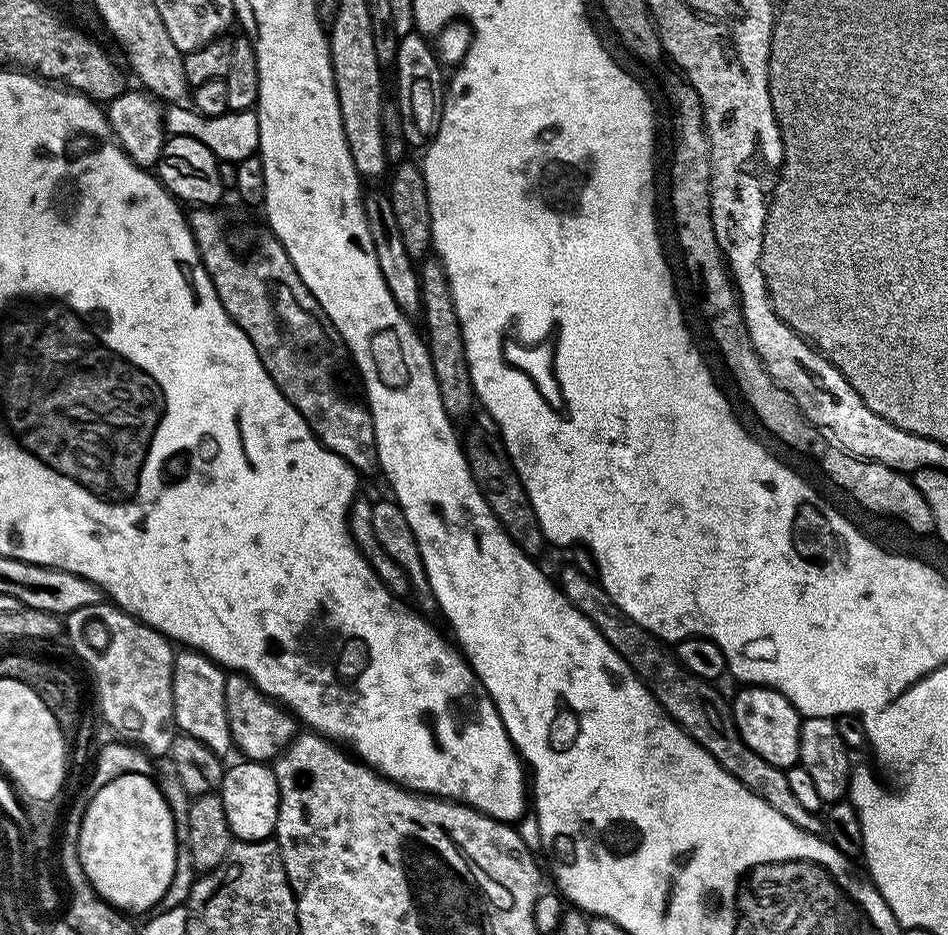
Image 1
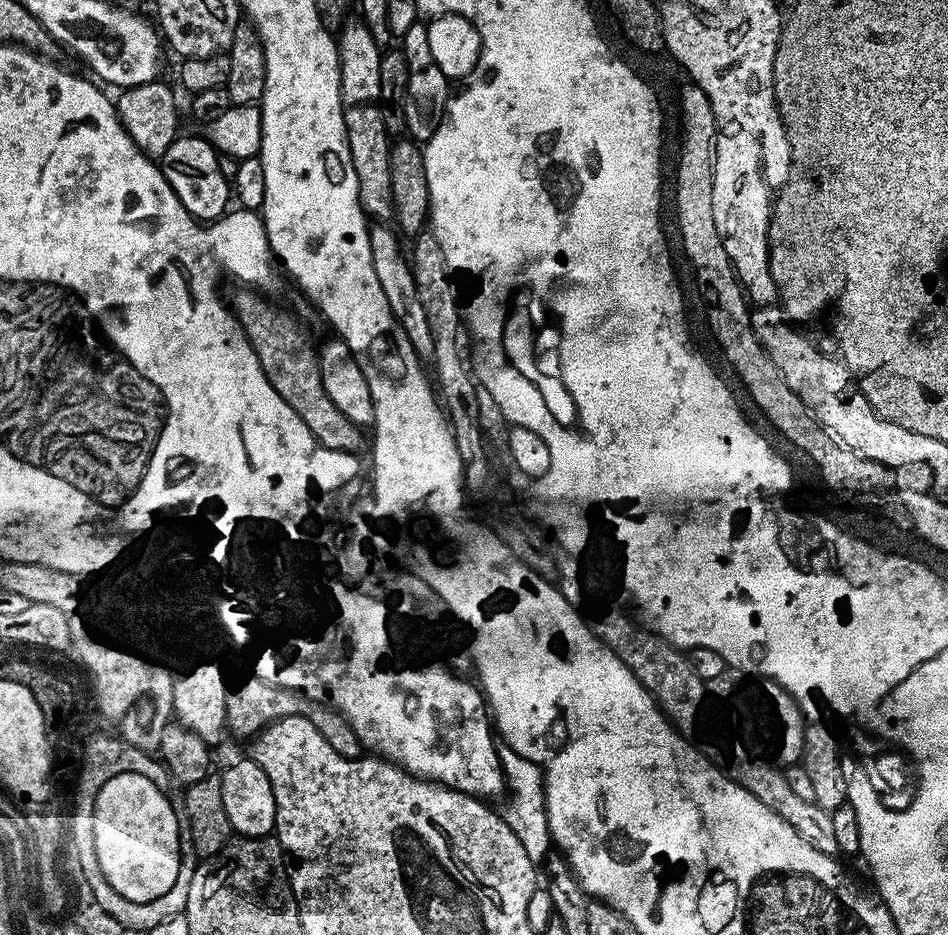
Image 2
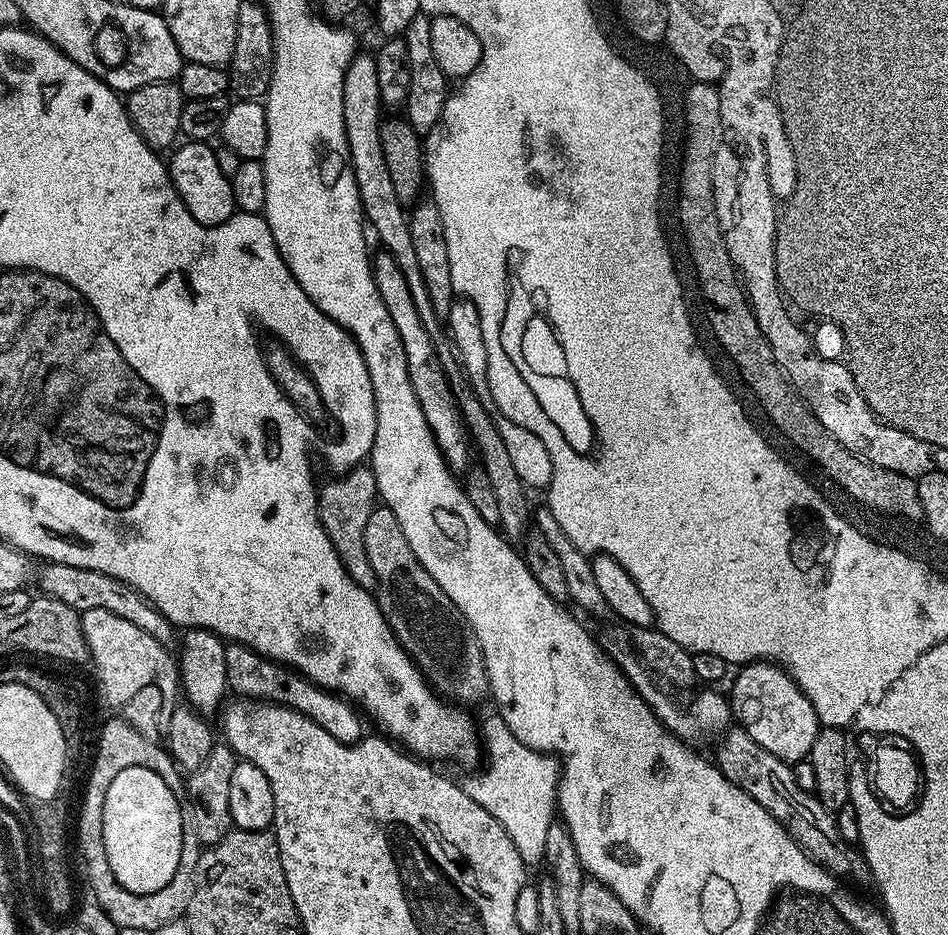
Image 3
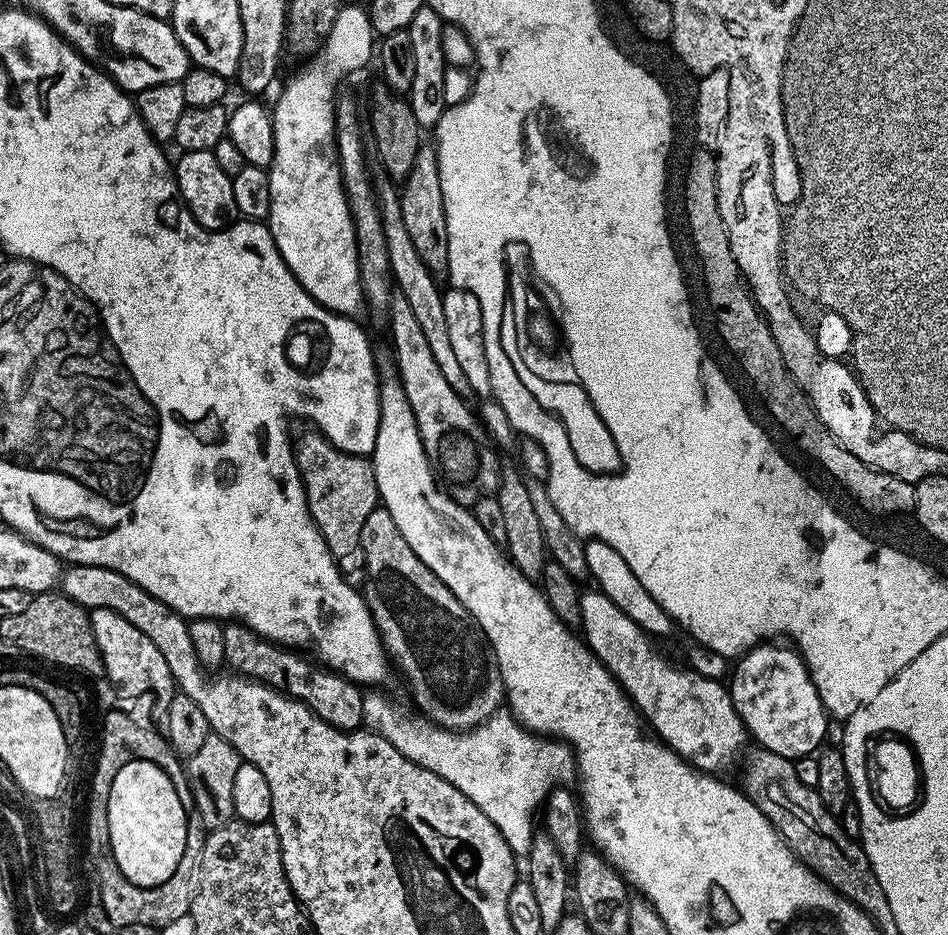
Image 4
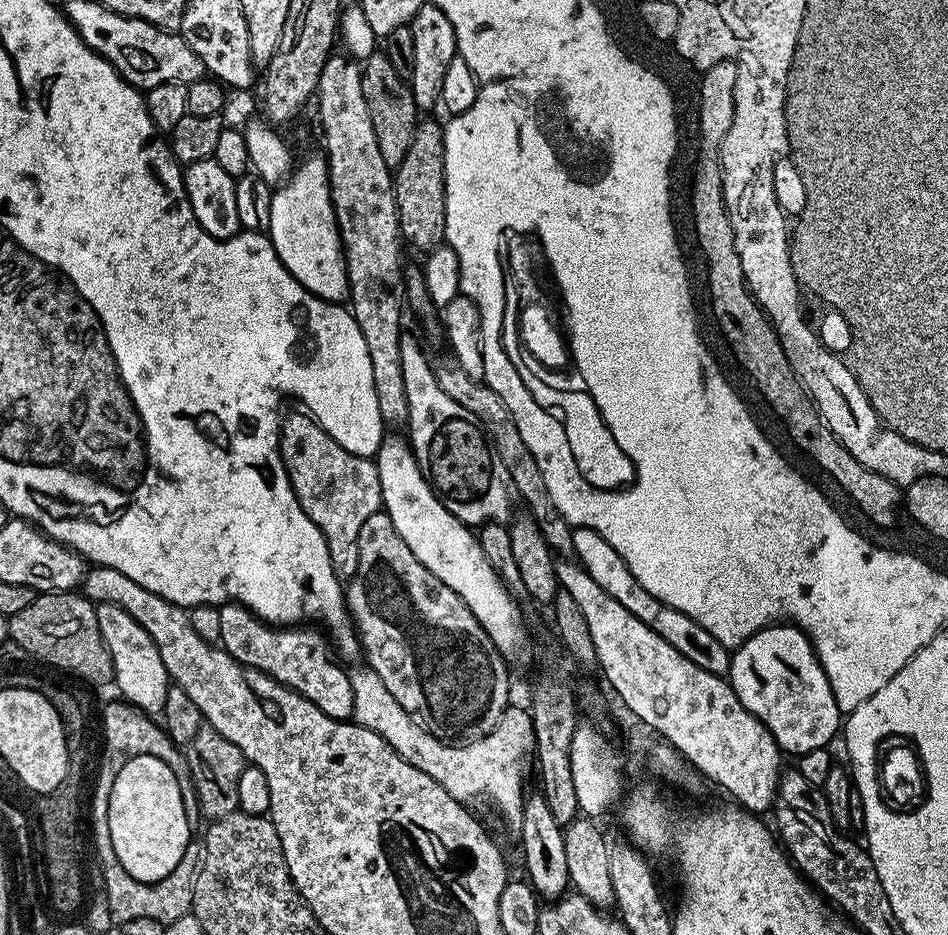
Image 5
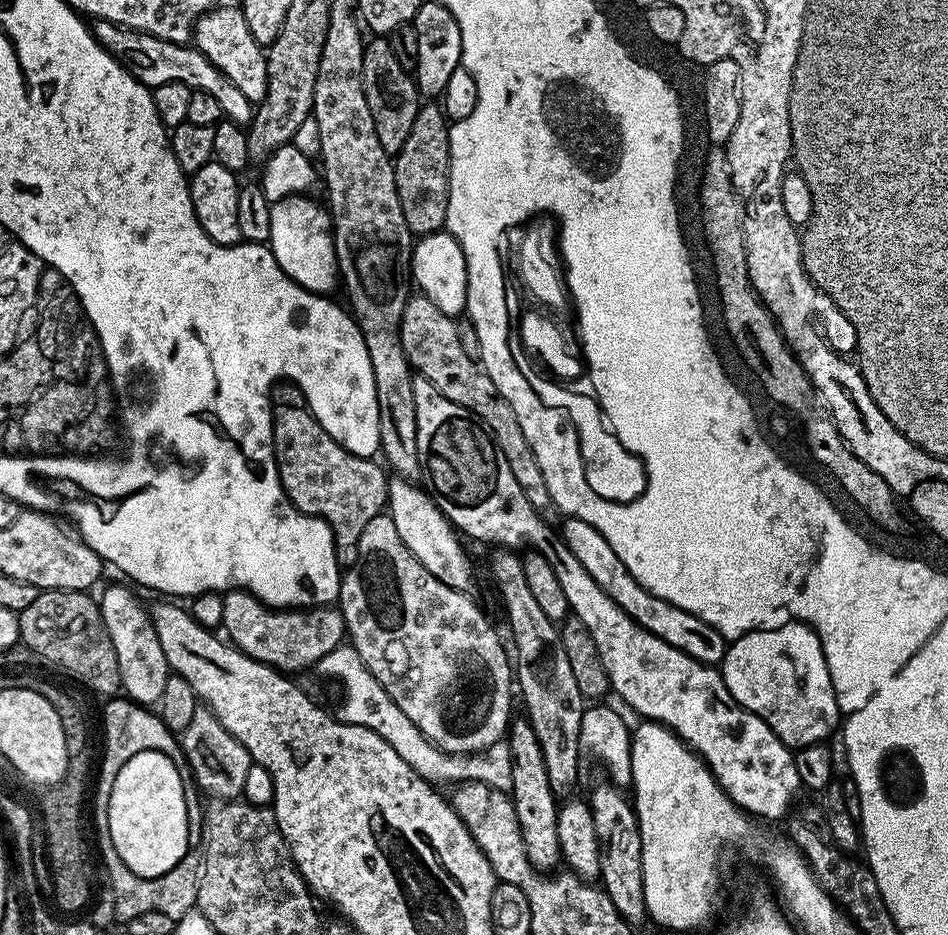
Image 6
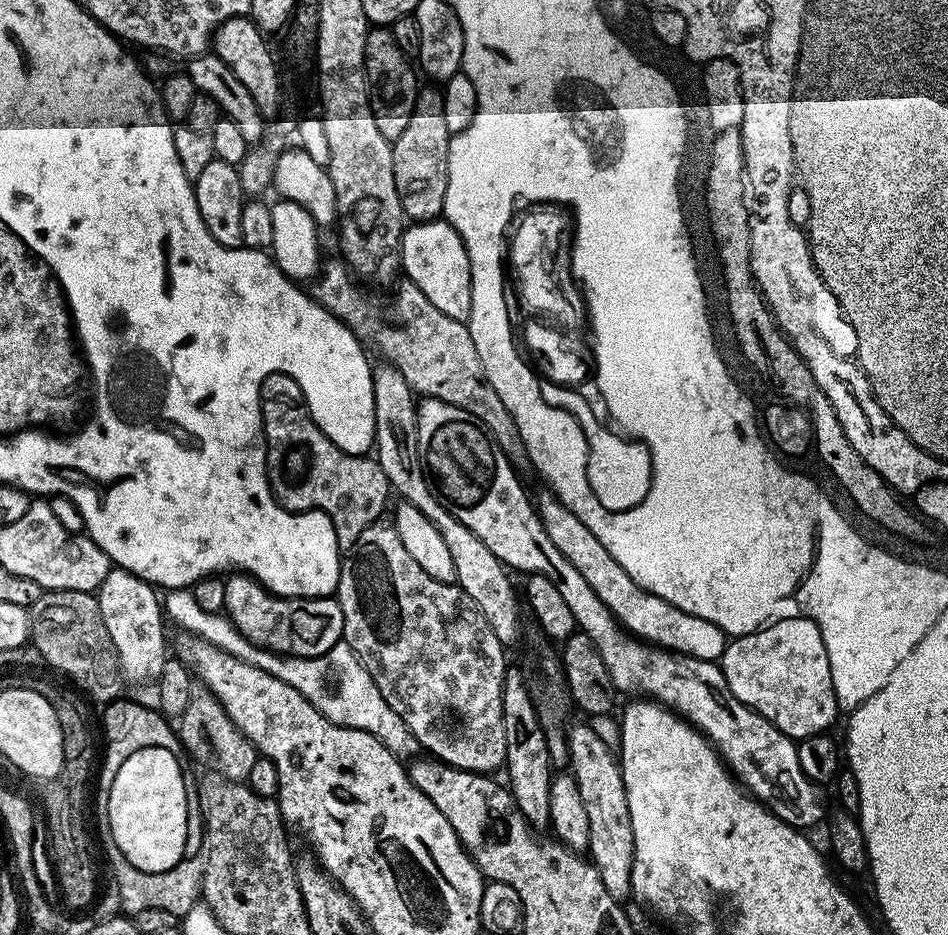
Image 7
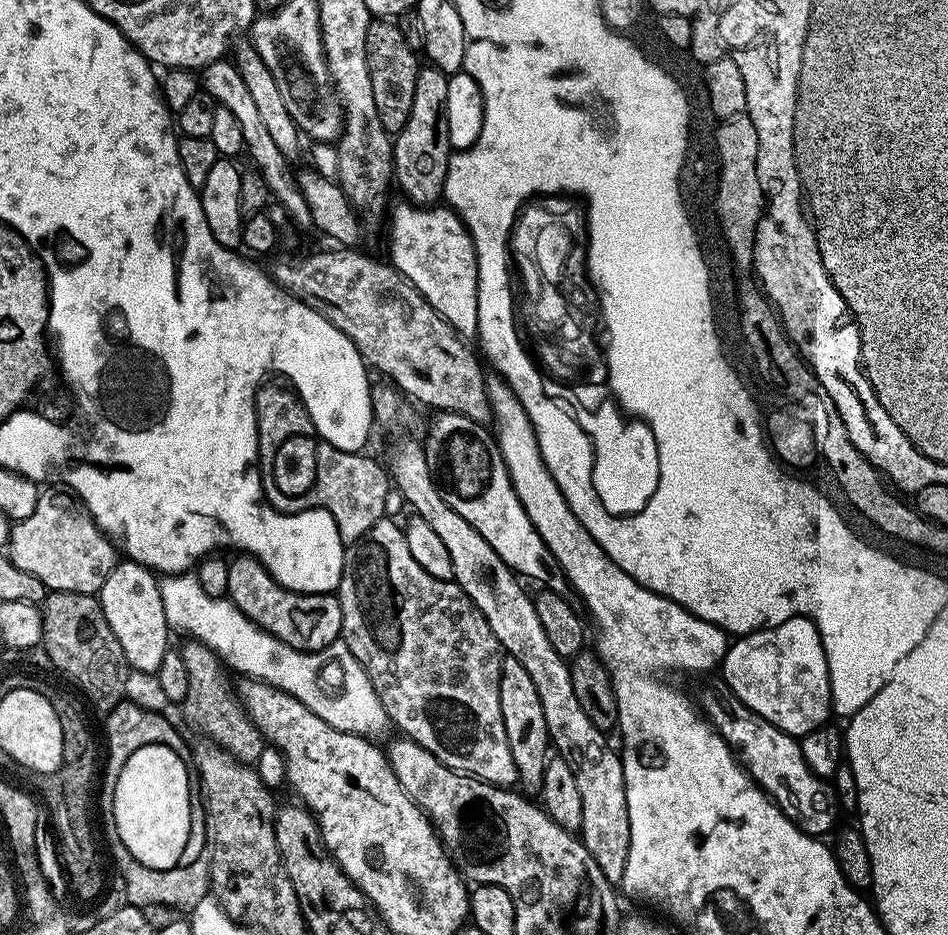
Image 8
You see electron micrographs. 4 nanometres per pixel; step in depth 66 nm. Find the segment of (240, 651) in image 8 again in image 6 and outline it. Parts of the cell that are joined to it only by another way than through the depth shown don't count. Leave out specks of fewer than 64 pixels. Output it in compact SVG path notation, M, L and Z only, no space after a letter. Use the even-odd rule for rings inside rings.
M341 646L335 648L330 656L325 656L322 661L323 667L328 667L328 672L334 679L340 680L344 687L344 705L341 706L339 715L343 723L357 724L366 726L366 730L374 730L378 738L382 738L390 746L394 746L394 751L398 753L398 758L410 766L423 780L433 782L435 785L448 784L455 786L469 780L489 784L495 788L511 789L510 782L510 750L507 743L501 742L490 746L485 752L443 752L437 744L432 744L414 722L400 707L382 690L378 678L366 670L362 658L358 655L355 648L351 646Z

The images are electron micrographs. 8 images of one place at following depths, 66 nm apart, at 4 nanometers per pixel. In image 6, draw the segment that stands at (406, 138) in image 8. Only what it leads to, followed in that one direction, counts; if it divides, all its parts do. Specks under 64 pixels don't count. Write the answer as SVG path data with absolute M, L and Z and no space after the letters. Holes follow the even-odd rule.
M424 102L420 105L420 113L414 118L414 127L406 137L406 143L400 153L394 157L394 182L398 186L398 202L402 202L402 215L406 217L406 226L410 227L415 237L428 236L441 231L446 225L448 209L448 167L450 166L450 146L448 130L450 120L436 102Z

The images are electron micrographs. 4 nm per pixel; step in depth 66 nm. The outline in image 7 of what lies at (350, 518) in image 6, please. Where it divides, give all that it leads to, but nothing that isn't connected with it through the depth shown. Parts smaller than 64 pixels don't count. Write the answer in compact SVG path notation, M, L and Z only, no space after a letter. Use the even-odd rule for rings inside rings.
M268 400L262 404L262 422L264 423L264 445L268 448L268 482L273 496L279 500L282 507L293 514L320 513L330 517L336 531L336 541L342 550L351 550L354 542L358 542L358 534L366 530L366 526L376 523L385 515L384 507L390 497L390 485L382 466L371 455L355 456L341 448L313 422L308 415L307 407L299 403L291 404L288 400ZM292 448L305 448L308 451L308 473L304 480L297 484L288 481L288 472L284 469L284 452Z

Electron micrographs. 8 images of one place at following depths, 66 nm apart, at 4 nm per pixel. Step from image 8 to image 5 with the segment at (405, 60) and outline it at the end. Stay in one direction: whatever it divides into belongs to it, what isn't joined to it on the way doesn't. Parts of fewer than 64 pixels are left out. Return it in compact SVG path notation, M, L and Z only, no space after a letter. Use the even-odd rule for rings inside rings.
M377 50L362 61L360 69L362 78L362 94L366 97L366 110L370 110L370 122L374 122L374 138L378 138L378 150L386 166L395 170L410 151L410 142L414 142L414 130L418 123L418 111L414 102L414 94L409 88L409 81L396 69L396 64L383 50Z

